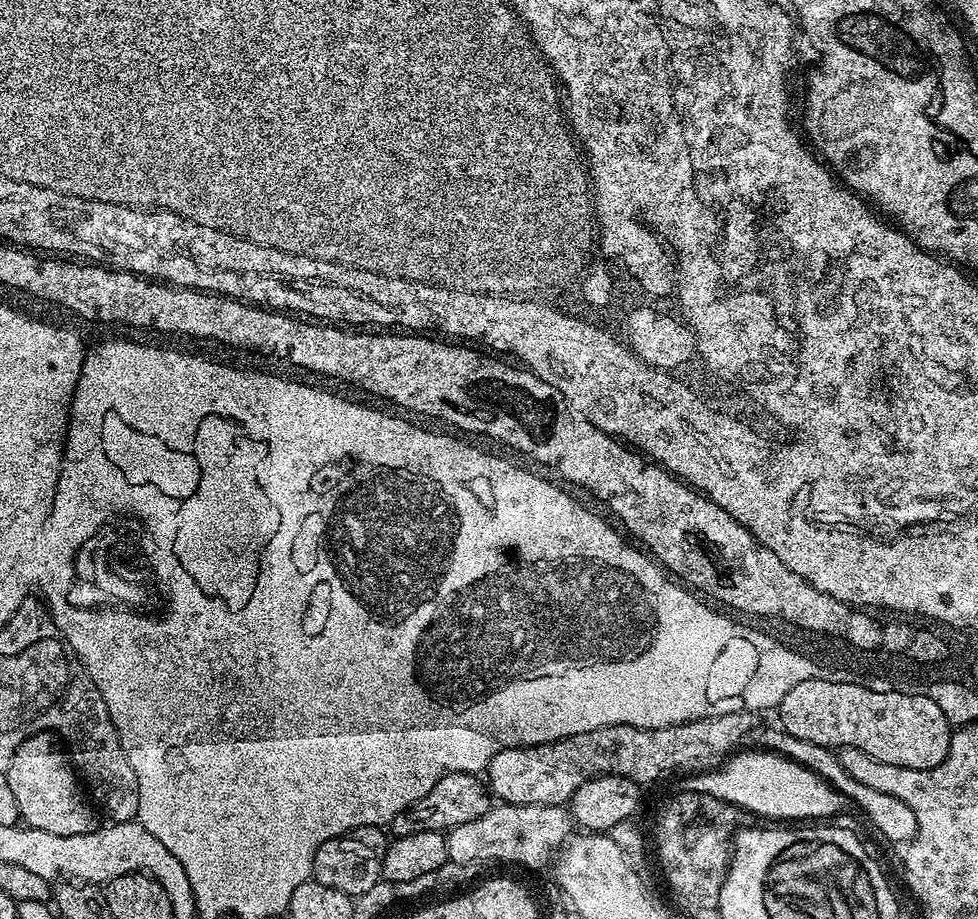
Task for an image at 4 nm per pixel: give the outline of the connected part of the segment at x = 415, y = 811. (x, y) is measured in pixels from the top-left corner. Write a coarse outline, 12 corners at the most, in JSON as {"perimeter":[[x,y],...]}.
{"perimeter":[[445,772],[392,819],[393,837],[443,832],[494,807],[479,775]]}

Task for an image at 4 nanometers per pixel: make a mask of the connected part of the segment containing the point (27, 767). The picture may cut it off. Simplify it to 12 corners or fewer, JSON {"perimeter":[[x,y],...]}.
{"perimeter":[[54,732],[16,747],[6,773],[20,819],[90,834],[98,812]]}

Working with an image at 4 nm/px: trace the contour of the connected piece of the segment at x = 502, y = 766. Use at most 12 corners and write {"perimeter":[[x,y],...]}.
{"perimeter":[[758,720],[608,724],[503,748],[486,784],[505,804],[567,805],[595,776],[641,786],[720,767]]}

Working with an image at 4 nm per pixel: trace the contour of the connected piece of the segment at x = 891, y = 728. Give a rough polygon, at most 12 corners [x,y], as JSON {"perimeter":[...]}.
{"perimeter":[[833,680],[782,698],[779,727],[926,770],[954,731],[938,702]]}

